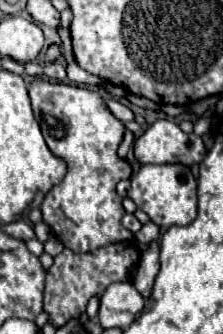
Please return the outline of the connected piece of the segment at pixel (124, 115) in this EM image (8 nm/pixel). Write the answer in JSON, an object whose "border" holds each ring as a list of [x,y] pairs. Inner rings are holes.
{"border":[[[115,98],[107,100],[107,108],[109,108],[111,114],[117,116],[121,122],[131,122],[131,120],[135,120],[135,114],[131,112],[131,108],[127,108],[125,104],[121,104],[121,102],[115,100]]]}

